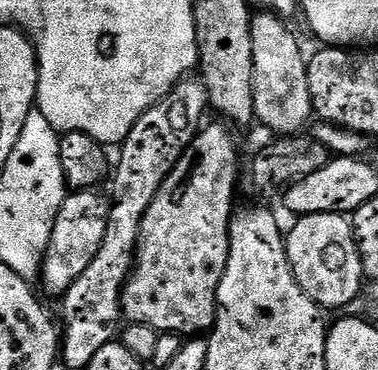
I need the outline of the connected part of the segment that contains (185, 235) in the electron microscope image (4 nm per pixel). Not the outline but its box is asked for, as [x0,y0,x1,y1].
[121,120,241,336]

